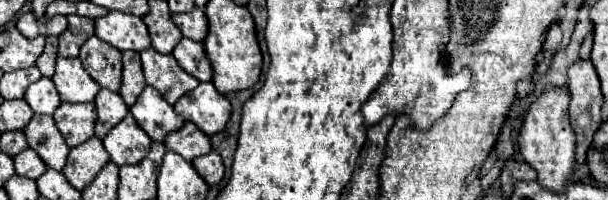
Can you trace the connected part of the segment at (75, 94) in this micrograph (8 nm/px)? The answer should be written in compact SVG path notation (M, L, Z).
M57 58L55 74L51 78L63 102L81 104L93 102L101 86L85 72L79 58Z

